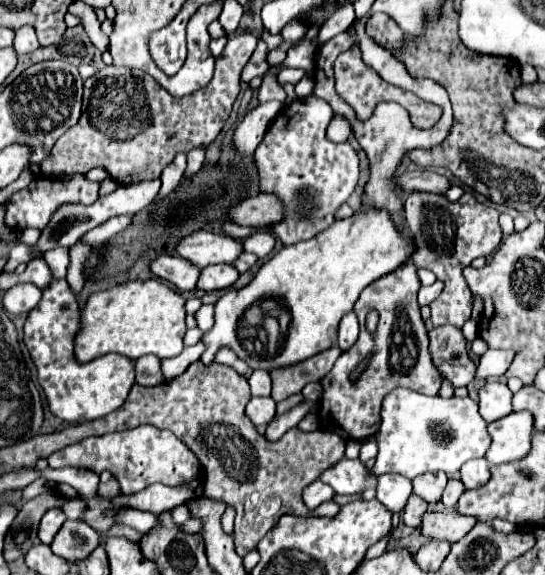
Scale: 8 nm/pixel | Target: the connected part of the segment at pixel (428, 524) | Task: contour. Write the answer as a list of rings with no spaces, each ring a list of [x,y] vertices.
[[[427,511],[421,519],[419,533],[427,539],[437,539],[437,541],[459,541],[465,537],[471,527],[477,523],[477,517],[461,515],[459,511],[449,511],[449,513],[431,513]]]

